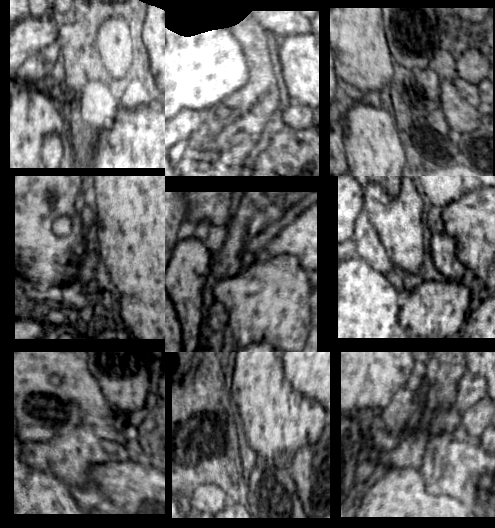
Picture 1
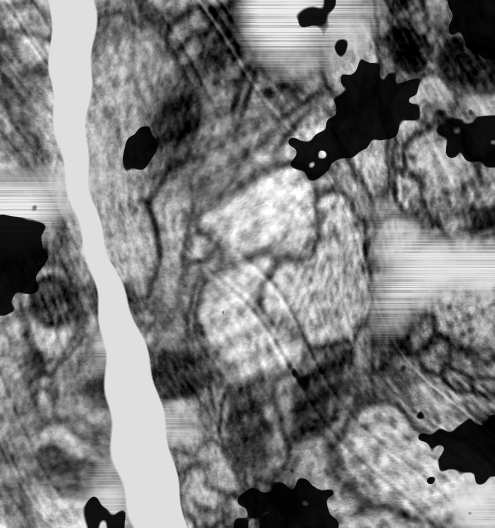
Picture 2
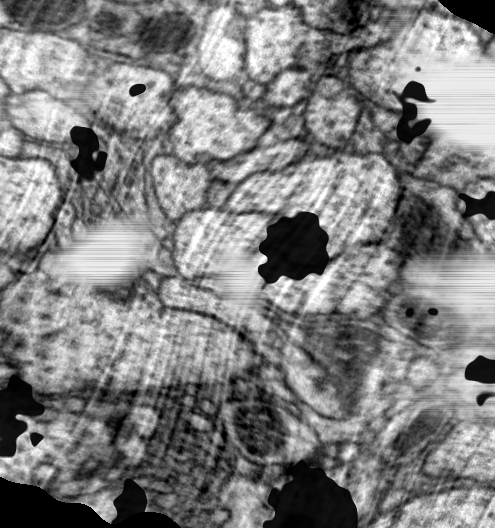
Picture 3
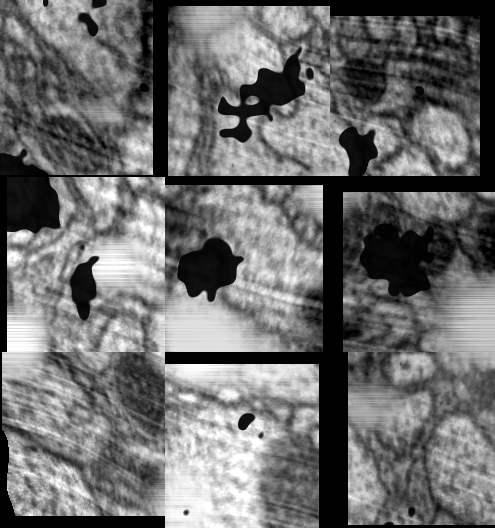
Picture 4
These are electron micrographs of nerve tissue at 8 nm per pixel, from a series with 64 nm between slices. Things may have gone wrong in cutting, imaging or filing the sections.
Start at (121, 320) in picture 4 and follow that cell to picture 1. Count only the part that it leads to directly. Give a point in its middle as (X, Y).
(312, 236)

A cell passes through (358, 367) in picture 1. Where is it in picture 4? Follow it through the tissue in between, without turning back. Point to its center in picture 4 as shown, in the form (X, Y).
(329, 139)

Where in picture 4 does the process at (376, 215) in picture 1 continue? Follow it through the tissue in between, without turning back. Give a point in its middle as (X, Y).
(334, 152)

